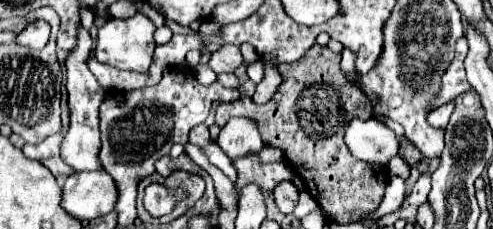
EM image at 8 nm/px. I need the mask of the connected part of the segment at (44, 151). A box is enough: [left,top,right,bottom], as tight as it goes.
[22,133,74,175]

